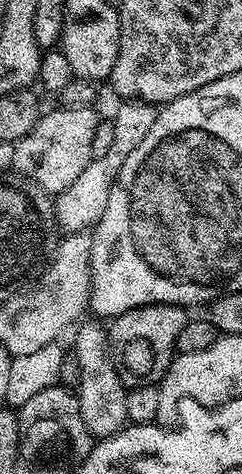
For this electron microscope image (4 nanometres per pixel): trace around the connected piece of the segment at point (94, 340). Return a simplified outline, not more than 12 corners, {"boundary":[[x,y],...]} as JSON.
{"boundary":[[77,328],[80,417],[95,440],[127,426],[107,328]]}

